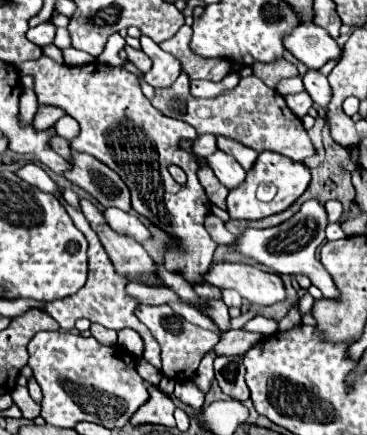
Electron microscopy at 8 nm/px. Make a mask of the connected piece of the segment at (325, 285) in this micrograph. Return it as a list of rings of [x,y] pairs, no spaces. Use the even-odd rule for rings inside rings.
[[[310,198],[310,200],[306,200],[302,204],[302,208],[290,220],[282,222],[280,226],[274,226],[274,228],[268,228],[268,230],[248,228],[238,238],[238,244],[232,246],[232,248],[238,250],[242,256],[254,258],[256,262],[260,262],[262,266],[266,266],[268,270],[272,270],[276,274],[292,274],[292,276],[304,274],[304,276],[308,276],[312,280],[312,284],[316,288],[322,290],[324,298],[338,300],[340,292],[338,292],[336,284],[332,282],[330,274],[326,272],[326,268],[316,258],[316,248],[320,244],[324,244],[324,240],[326,240],[326,236],[324,236],[326,224],[328,224],[328,218],[326,218],[324,204],[318,198]]]

